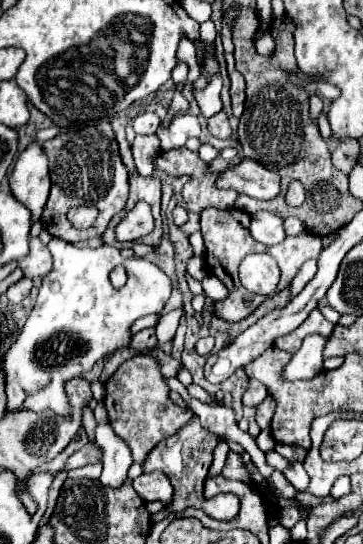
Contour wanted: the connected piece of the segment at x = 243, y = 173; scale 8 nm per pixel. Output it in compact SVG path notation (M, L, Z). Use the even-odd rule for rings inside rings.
M243 159L239 165L227 169L217 183L221 189L235 189L259 201L275 199L281 193L279 173L265 169L253 159Z

